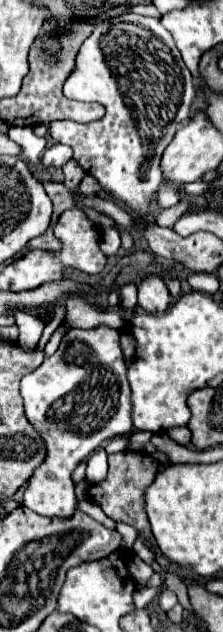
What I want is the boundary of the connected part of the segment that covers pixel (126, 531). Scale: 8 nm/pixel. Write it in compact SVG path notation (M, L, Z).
M116 522L116 530L122 535L121 549L132 550L133 544L138 537L138 532L130 525Z

